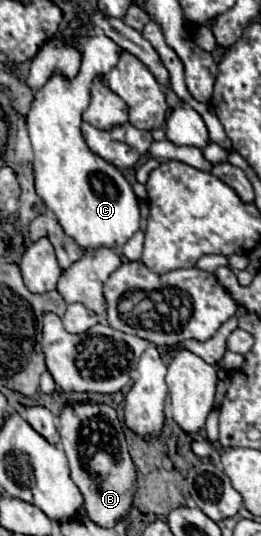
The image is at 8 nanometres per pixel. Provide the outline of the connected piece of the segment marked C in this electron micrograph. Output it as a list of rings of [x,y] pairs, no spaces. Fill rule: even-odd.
[[[107,35],[91,37],[81,55],[81,67],[75,77],[53,73],[49,81],[33,91],[33,103],[27,113],[29,137],[33,145],[35,165],[35,189],[45,205],[55,213],[63,231],[73,237],[85,249],[109,247],[119,251],[141,225],[141,211],[133,187],[123,173],[95,155],[81,133],[83,113],[89,107],[91,87],[95,77],[107,75],[117,65],[121,47]]]

